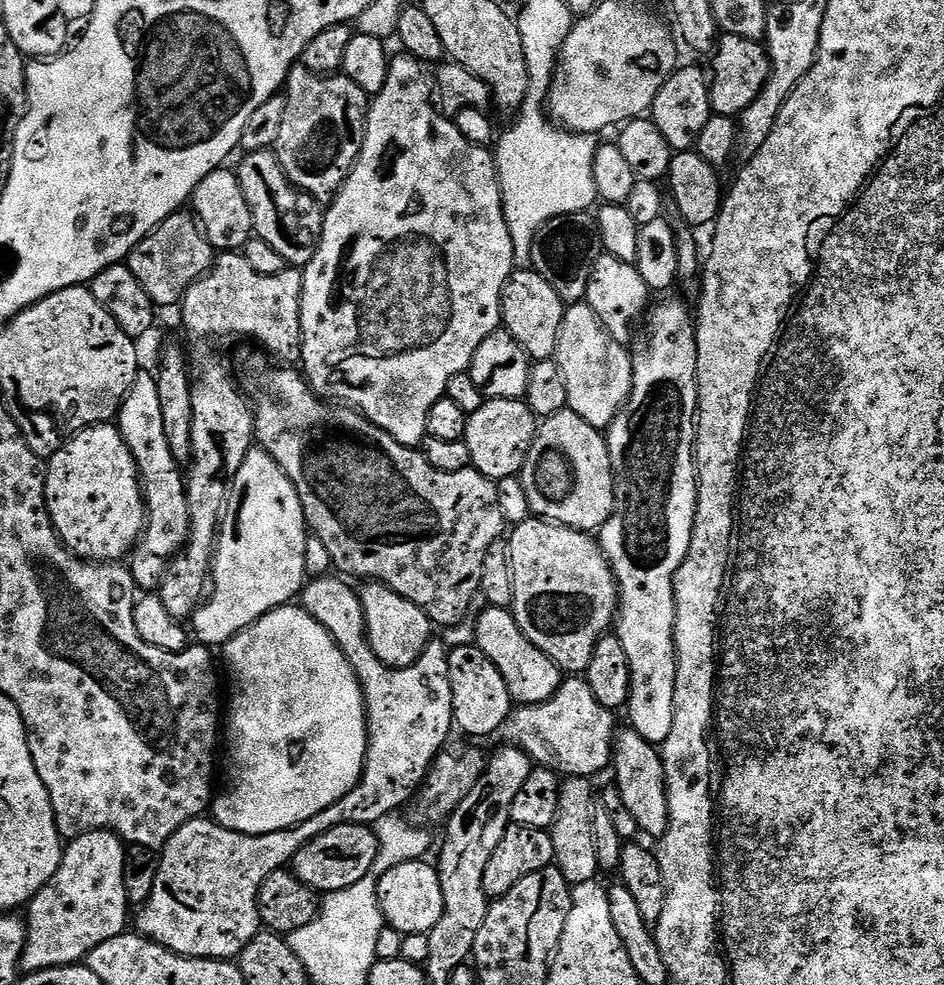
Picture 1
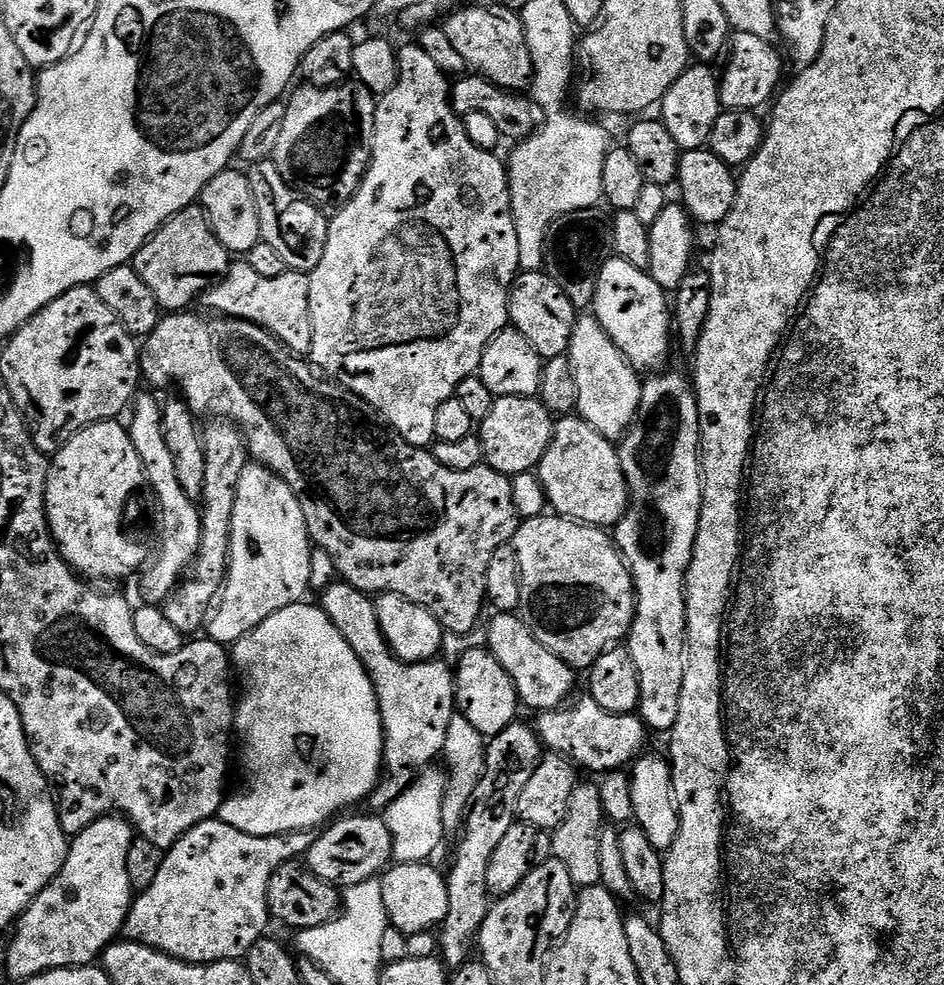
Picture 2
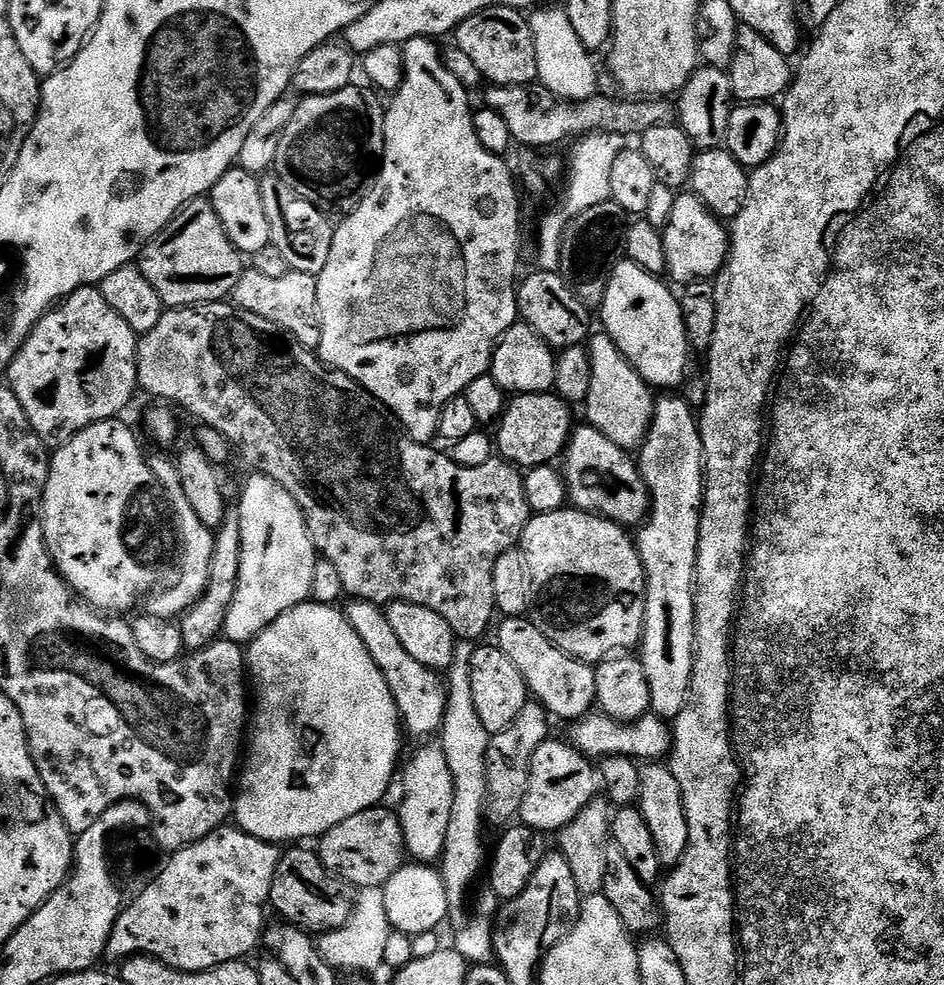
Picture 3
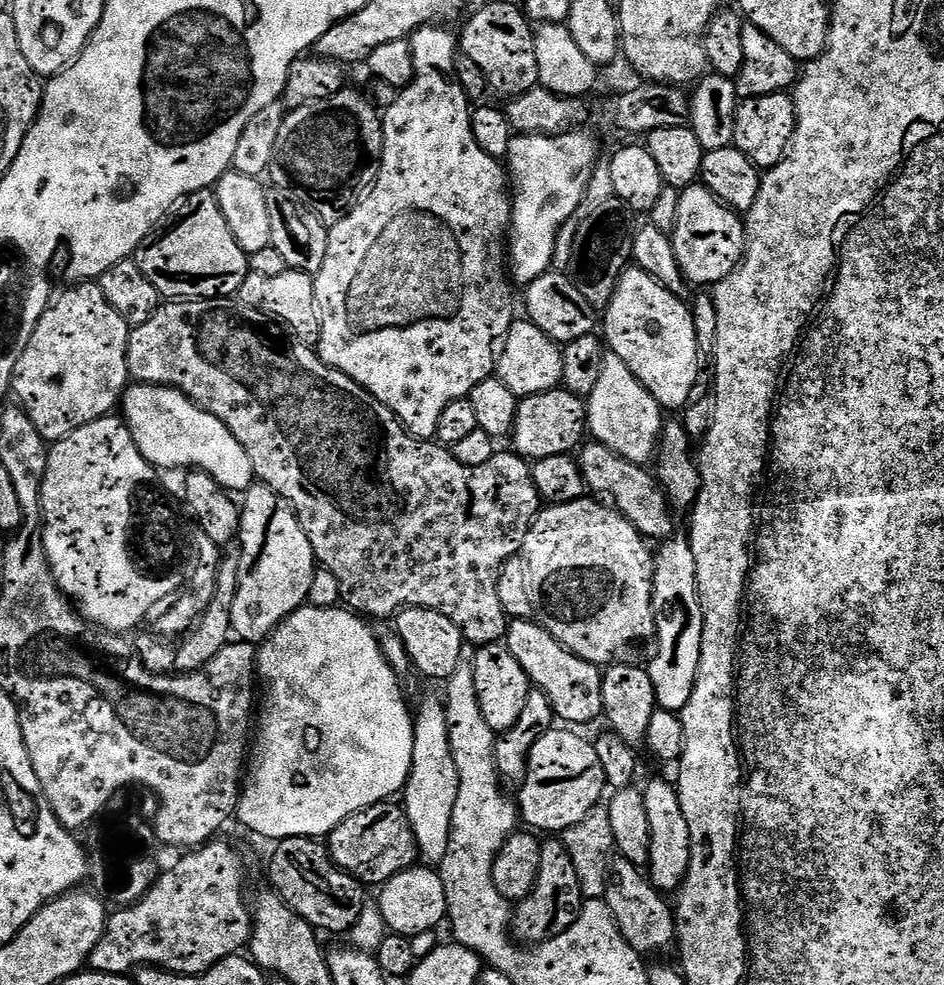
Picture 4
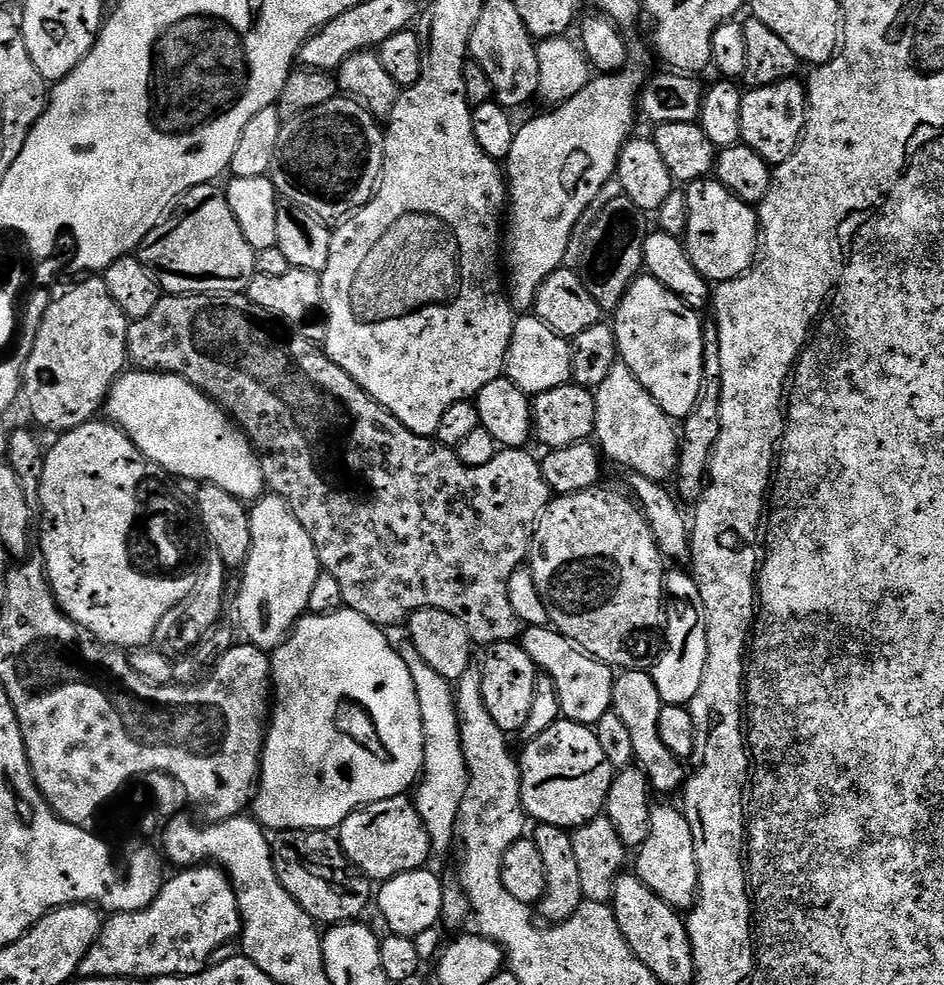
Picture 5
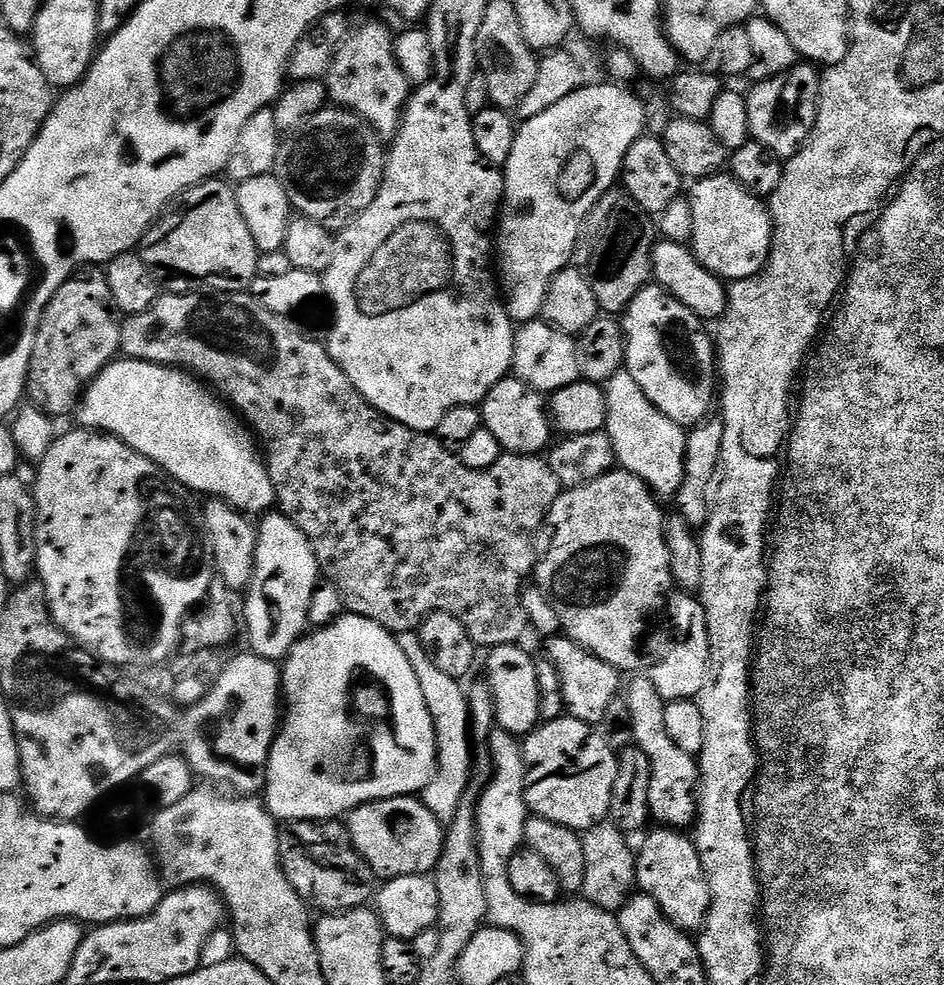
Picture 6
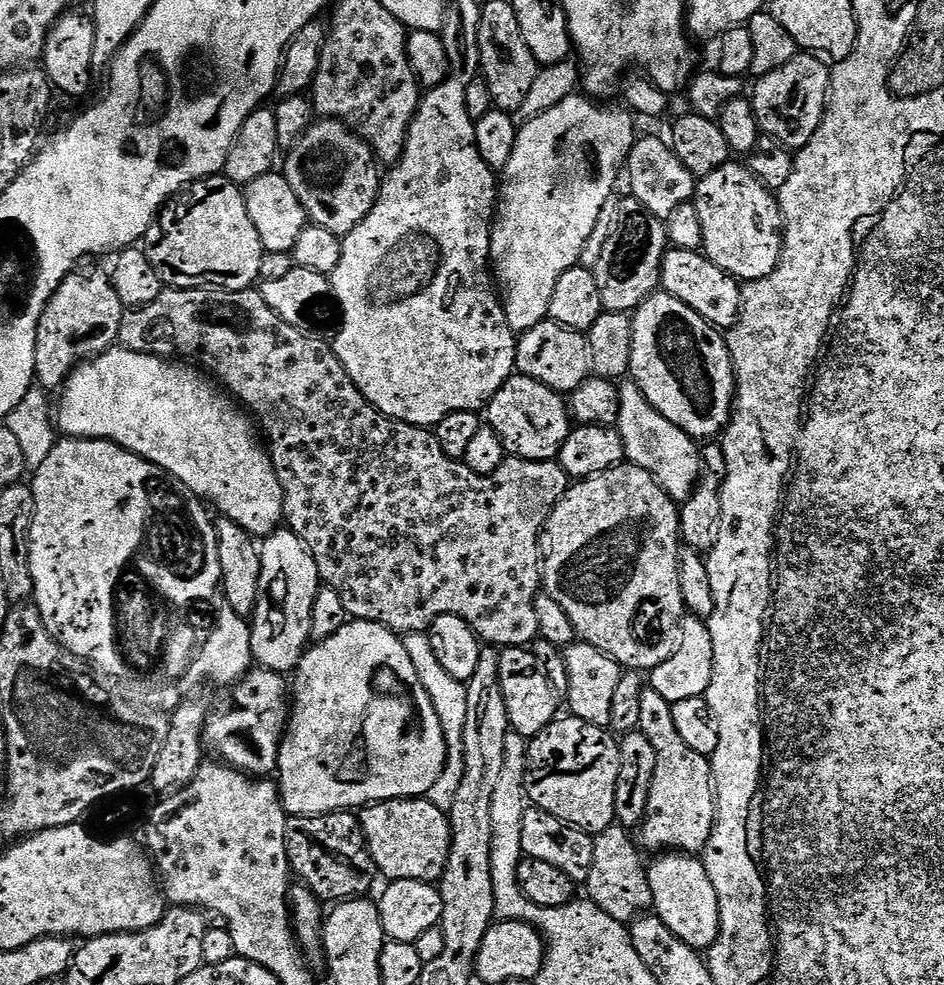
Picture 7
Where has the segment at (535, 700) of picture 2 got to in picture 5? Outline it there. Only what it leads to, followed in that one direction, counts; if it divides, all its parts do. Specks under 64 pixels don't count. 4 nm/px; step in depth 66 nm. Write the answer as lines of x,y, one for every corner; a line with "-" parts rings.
525,627
522,632
522,647
543,675
549,676
558,690
560,714
565,720
594,726
602,714
612,711
614,686
617,673
613,665
595,660
591,654
579,648
570,638
566,638
555,628

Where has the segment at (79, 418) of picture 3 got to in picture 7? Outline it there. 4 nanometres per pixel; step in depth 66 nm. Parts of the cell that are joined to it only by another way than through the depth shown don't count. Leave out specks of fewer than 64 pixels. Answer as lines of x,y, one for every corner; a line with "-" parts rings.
77,267
61,282
48,305
44,307
44,313
38,322
35,383
45,390
63,389
68,377
72,375
72,371
76,367
101,356
102,353
113,347
120,338
120,327
126,309
114,290
111,275
105,269
103,272
100,268
84,267

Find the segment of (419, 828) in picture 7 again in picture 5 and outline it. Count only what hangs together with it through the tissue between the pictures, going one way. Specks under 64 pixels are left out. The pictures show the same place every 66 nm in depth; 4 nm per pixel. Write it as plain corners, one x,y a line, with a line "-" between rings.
407,795
386,798
351,812
338,829
338,839
348,860
373,882
421,871
427,865
424,863
428,855
434,852
428,830
415,803

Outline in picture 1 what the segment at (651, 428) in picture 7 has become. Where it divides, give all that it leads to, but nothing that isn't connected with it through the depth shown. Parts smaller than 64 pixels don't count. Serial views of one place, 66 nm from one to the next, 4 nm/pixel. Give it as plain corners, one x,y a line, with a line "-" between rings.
587,302
565,307
554,359
566,382
568,408
578,414
578,418
590,422
590,426
607,429
623,406
632,386
633,357
630,352
628,356
628,350
613,338
606,326
602,326
598,314
594,314

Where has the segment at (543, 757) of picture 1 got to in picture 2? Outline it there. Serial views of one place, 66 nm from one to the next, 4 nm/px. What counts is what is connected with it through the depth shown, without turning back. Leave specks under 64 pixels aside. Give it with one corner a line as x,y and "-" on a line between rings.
580,695
554,712
539,713
537,720
540,721
535,721
534,727
541,745
549,753
564,756
583,771
585,768
588,772
607,774
631,765
645,751
644,743
650,737
643,720
636,714
607,712
592,696

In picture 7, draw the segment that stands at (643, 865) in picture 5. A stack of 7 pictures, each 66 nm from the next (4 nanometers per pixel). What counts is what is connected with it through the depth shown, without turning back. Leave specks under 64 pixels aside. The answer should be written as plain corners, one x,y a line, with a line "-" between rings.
667,851
647,865
648,881
652,891
652,908
654,915
686,946
697,950
707,950
714,946
720,933
720,903
718,890
714,890
714,882
710,882
710,874
706,874
703,859
691,855

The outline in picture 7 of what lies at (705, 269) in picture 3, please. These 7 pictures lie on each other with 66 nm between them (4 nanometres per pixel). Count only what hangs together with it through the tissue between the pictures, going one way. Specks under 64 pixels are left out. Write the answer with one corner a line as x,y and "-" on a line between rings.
729,162
722,165
714,174
699,177
694,203
698,219
702,222
702,249
714,266
718,266
741,282
765,280
778,266
784,245
784,215
780,201
773,189
766,187
743,163

